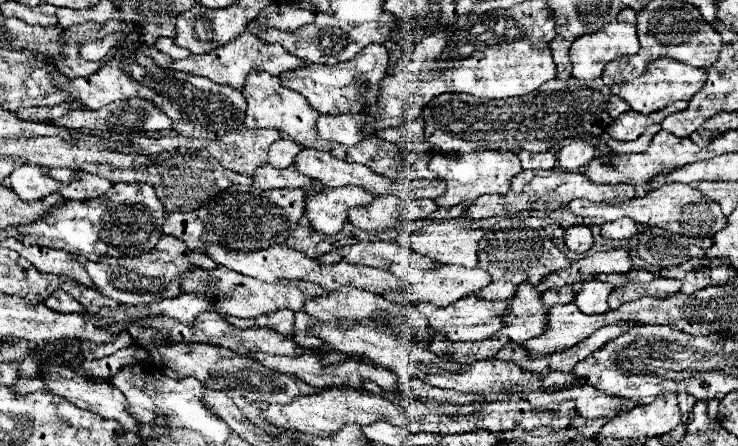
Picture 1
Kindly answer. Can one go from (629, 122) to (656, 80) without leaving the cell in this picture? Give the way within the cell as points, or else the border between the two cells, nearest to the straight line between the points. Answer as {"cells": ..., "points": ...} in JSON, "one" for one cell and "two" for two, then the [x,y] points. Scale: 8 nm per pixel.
{"cells":"two","points":[[628,109],[640,112],[640,115],[650,115],[651,112],[659,111],[676,101],[688,101]]}

